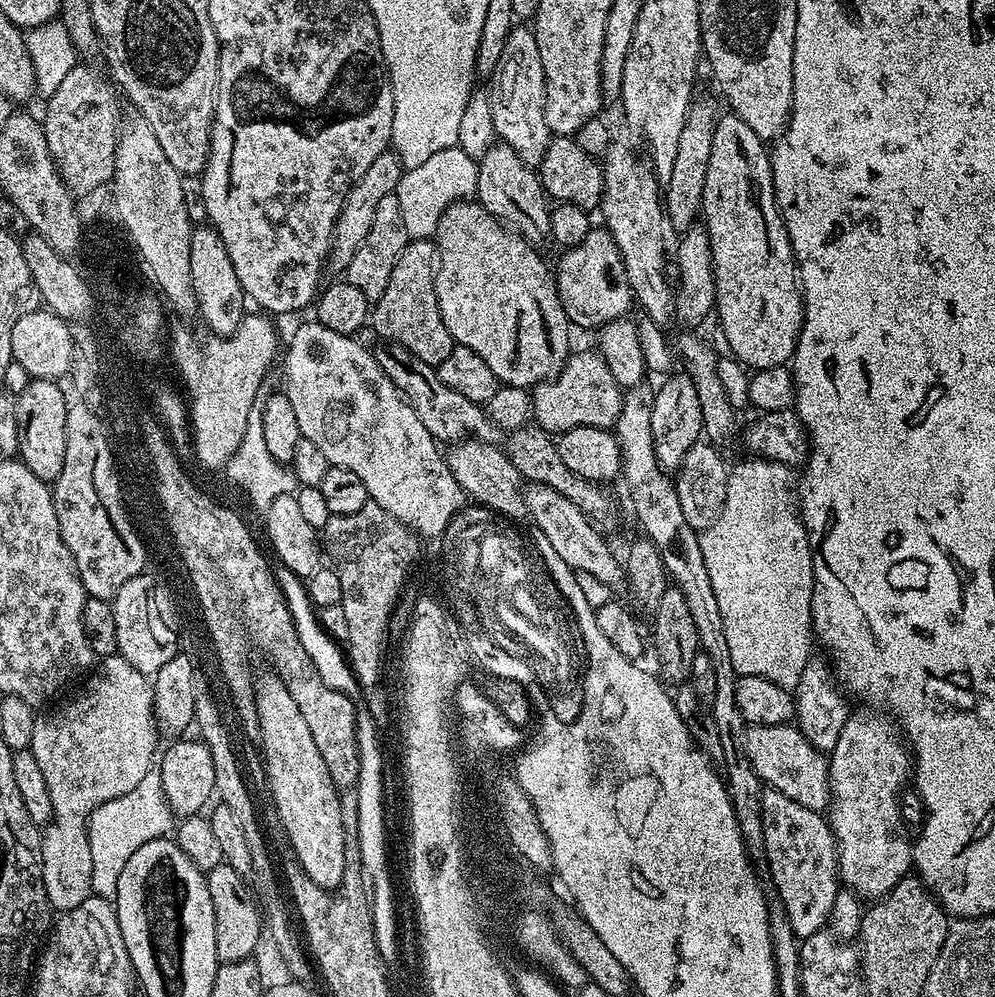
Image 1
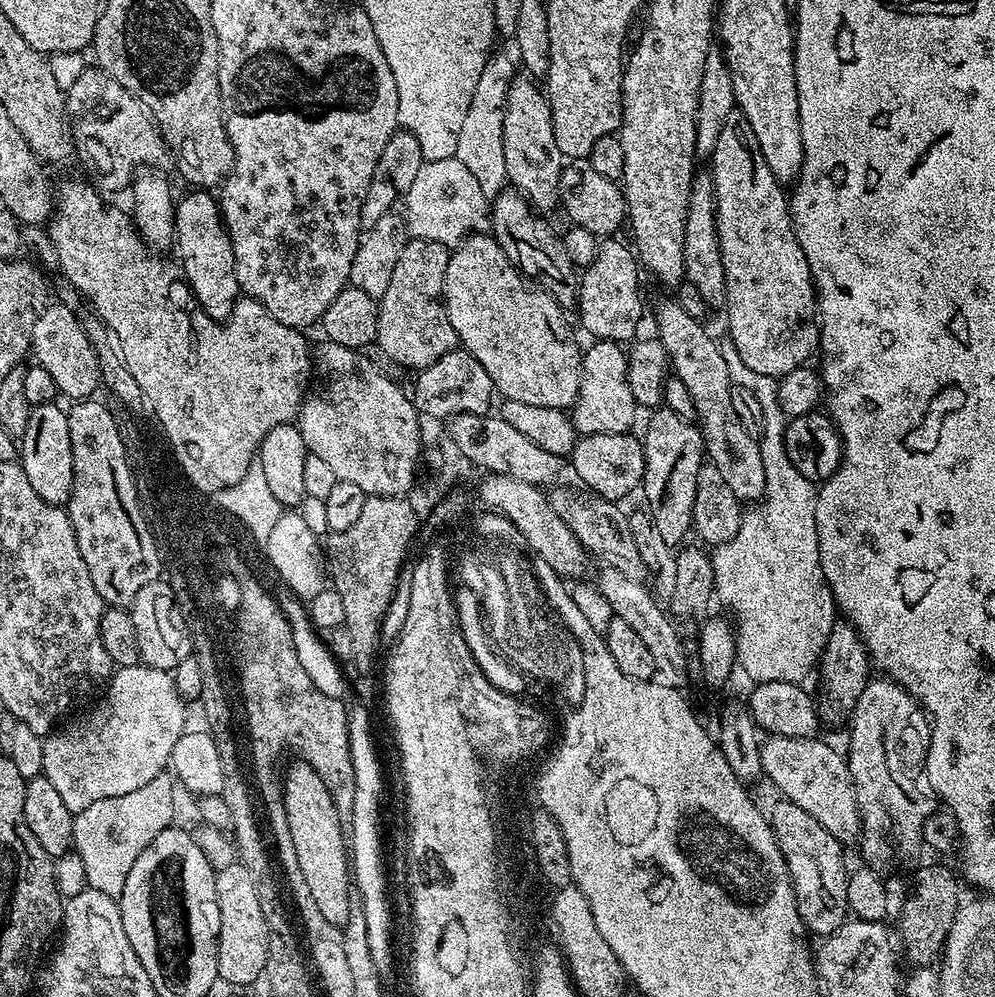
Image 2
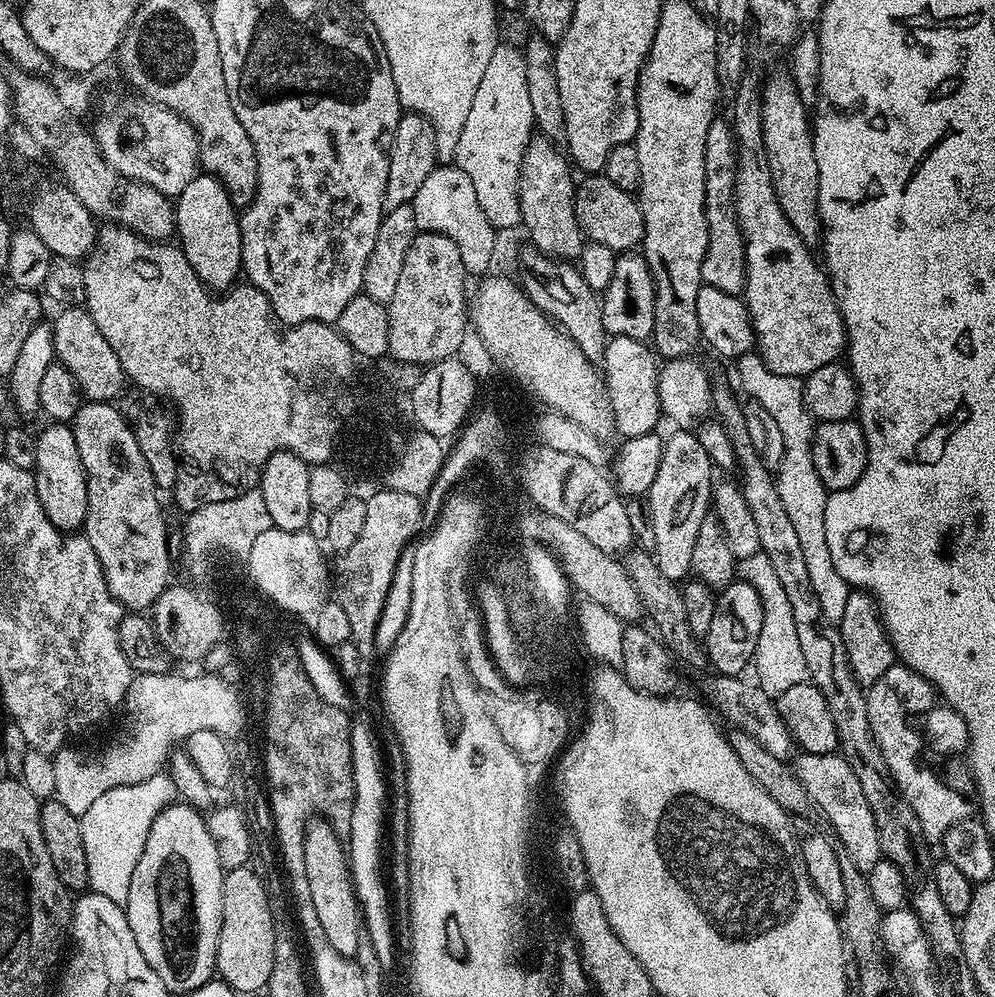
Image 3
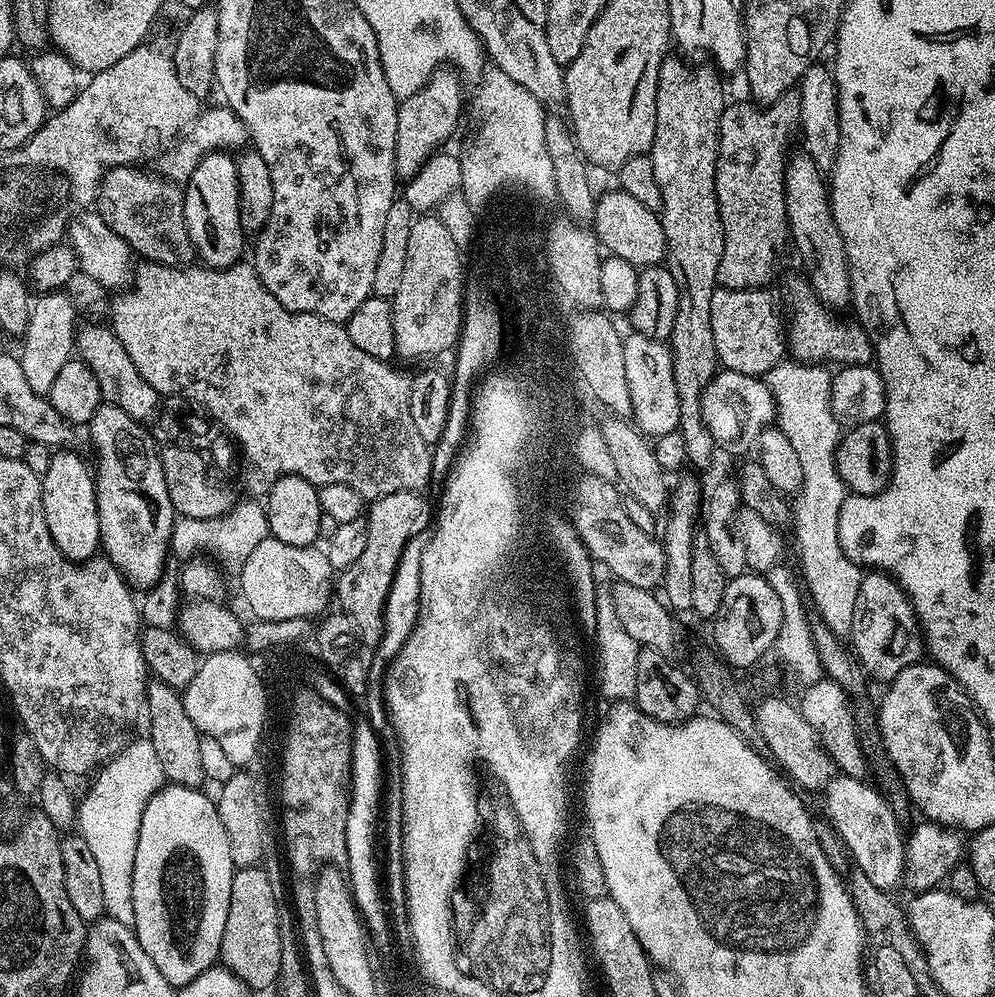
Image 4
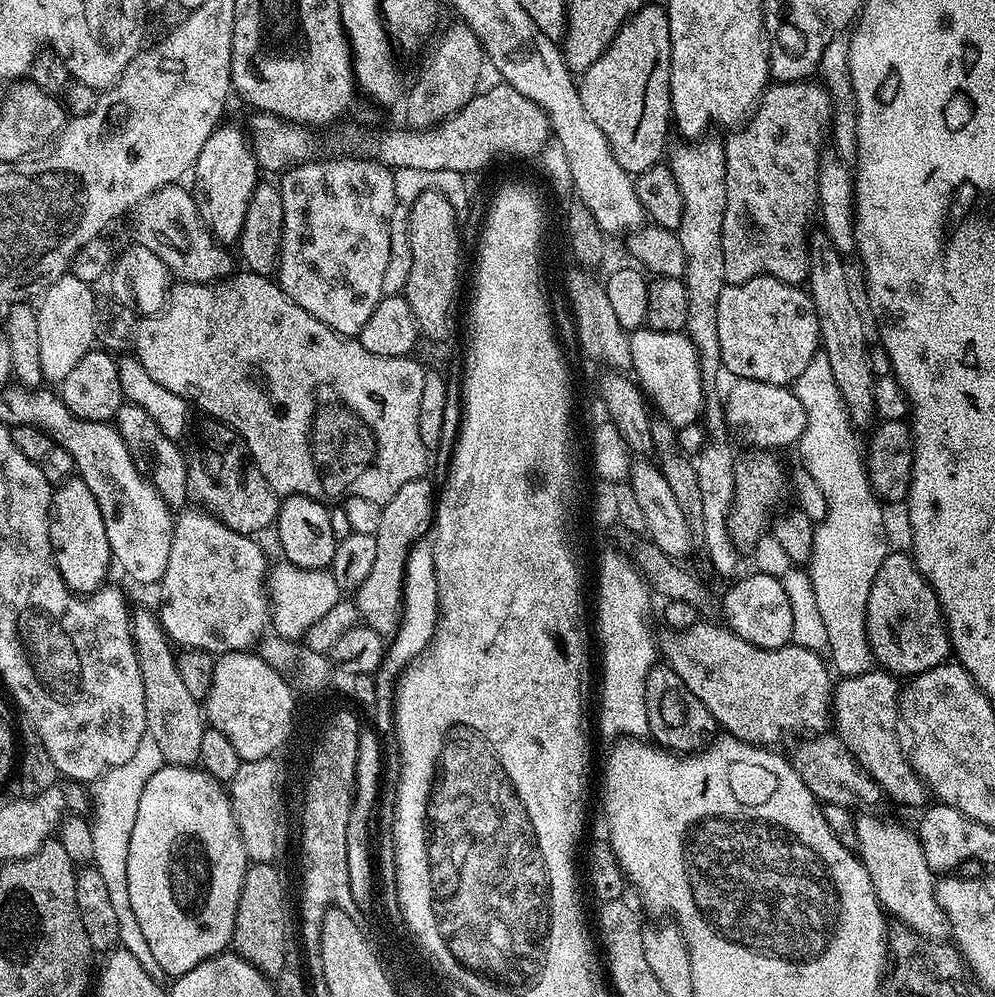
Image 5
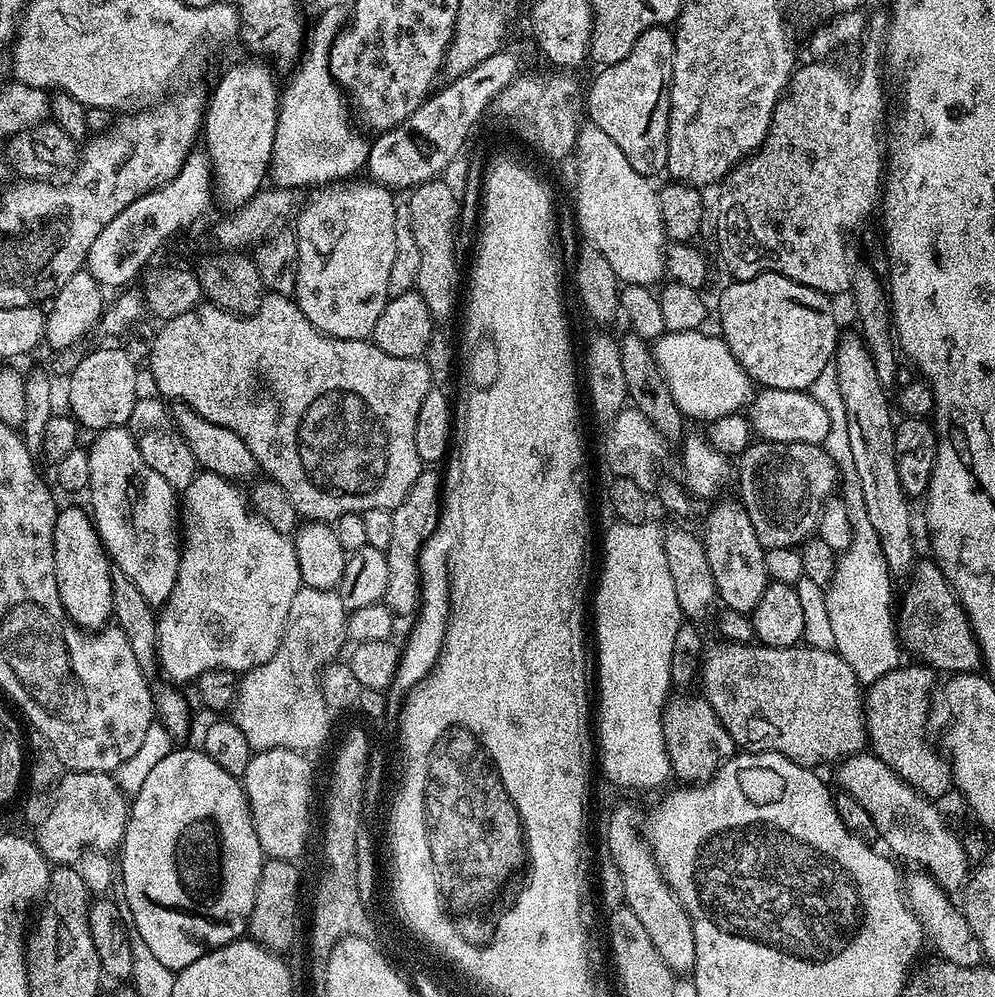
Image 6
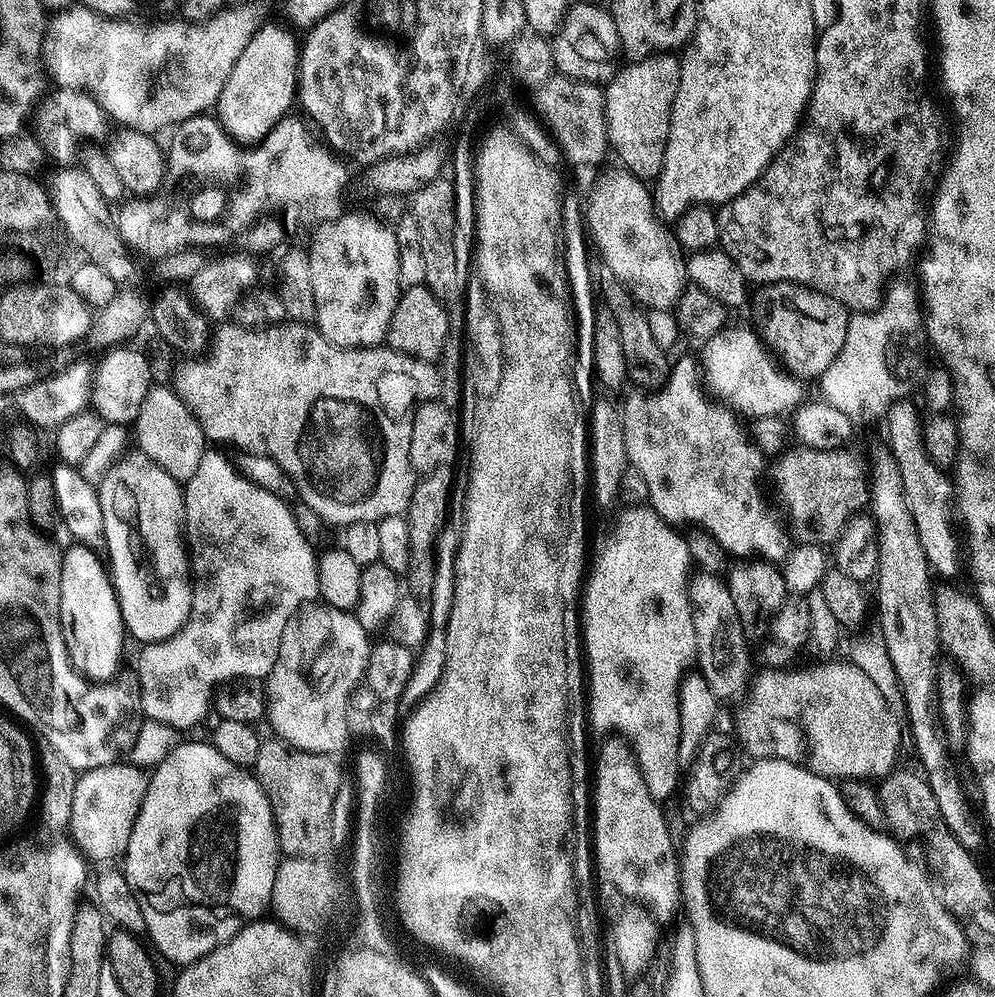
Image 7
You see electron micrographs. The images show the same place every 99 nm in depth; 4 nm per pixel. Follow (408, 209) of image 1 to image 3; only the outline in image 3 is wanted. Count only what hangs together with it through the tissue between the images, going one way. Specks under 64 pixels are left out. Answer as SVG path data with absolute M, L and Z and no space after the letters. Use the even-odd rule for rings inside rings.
M440 164L422 182L422 187L411 202L416 227L421 232L442 234L450 238L462 255L464 271L467 275L485 275L491 268L492 256L496 248L497 229L486 218L482 206L478 204L474 185L466 172L454 164Z

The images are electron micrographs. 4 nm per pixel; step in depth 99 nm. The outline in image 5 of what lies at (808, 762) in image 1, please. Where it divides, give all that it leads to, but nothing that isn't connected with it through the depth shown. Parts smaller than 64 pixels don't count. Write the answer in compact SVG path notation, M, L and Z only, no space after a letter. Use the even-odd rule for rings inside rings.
M856 816L856 847L860 861L866 866L870 880L880 899L880 906L889 917L913 928L927 940L944 942L949 939L948 919L936 897L937 877L926 862L919 835L903 832L883 824L876 816Z

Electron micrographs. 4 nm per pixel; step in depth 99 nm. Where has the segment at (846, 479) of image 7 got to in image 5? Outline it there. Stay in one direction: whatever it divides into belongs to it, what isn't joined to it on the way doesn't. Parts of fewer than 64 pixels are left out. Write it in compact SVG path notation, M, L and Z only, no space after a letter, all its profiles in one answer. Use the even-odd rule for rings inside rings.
M748 448L741 451L734 466L734 498L732 509L728 515L728 533L734 546L741 550L755 548L760 537L765 535L769 527L768 508L772 508L786 492L786 472L780 465L775 451L766 448ZM766 527L767 528L764 528Z

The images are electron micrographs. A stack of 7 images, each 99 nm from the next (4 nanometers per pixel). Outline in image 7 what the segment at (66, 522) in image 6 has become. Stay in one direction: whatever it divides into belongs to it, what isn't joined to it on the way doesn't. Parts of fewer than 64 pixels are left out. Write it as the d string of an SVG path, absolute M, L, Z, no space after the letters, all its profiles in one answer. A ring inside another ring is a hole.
M75 542L69 545L68 549L63 549L60 558L62 634L73 666L90 680L103 682L121 671L120 655L124 652L124 638L126 639L122 610L101 553Z

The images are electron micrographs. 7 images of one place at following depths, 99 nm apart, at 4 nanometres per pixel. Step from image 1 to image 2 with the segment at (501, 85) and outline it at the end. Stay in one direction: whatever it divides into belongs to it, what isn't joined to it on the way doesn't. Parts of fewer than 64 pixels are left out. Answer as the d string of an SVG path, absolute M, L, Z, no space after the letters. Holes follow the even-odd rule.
M517 75L508 86L508 97L504 103L504 153L508 184L522 193L528 203L541 214L548 214L552 207L560 204L560 175L566 163L554 142L552 111L543 87L527 75Z

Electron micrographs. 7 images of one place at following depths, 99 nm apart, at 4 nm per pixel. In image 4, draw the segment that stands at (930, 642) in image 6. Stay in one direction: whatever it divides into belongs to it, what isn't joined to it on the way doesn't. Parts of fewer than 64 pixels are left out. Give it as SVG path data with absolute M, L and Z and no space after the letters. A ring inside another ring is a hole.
M868 570L863 573L854 603L851 640L850 648L860 668L869 677L872 675L883 682L891 682L906 666L914 666L925 659L924 633L916 621L916 612L902 586L887 572Z

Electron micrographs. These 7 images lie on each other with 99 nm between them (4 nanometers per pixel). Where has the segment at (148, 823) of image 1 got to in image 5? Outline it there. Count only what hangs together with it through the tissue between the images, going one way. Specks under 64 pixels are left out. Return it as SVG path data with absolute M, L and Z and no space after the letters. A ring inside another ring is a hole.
M145 734L142 742L138 742L138 750L134 750L128 761L106 770L106 774L98 777L90 788L92 804L96 807L96 813L90 816L94 838L91 863L102 874L111 905L114 906L115 917L118 918L119 947L134 954L134 958L142 962L146 974L159 981L163 981L166 974L158 962L154 962L154 954L142 934L142 926L138 926L138 918L134 918L134 906L130 906L130 886L126 886L126 858L130 858L130 834L134 830L134 818L138 818L138 798L142 798L142 790L146 790L146 782L150 782L152 775L162 767L165 767L162 749L154 743L154 738Z

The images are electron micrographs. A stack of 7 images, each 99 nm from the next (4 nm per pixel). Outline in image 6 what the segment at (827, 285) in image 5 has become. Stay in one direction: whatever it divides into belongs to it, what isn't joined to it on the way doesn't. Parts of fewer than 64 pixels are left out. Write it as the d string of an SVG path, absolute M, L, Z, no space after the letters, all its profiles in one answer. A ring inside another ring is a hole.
M844 334L839 337L834 363L842 406L846 406L846 434L850 438L850 455L854 458L856 481L858 486L862 486L866 515L878 534L888 571L893 577L904 578L911 573L918 553L916 544L912 541L912 512L908 509L910 500L904 495L902 484L898 482L894 454L896 424L892 420L892 408L888 405L889 393L878 380L868 345L859 335Z

